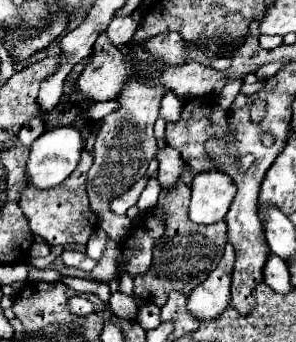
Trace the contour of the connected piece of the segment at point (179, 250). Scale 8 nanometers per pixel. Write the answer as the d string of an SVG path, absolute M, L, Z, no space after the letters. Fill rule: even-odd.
M179 180L173 190L161 190L159 206L163 206L165 210L167 230L155 242L153 268L147 274L135 278L135 296L147 302L153 302L161 308L171 290L177 290L189 296L189 292L207 278L213 264L219 264L225 244L227 244L227 224L223 220L211 226L199 226L191 222L187 216L189 186L183 180Z

